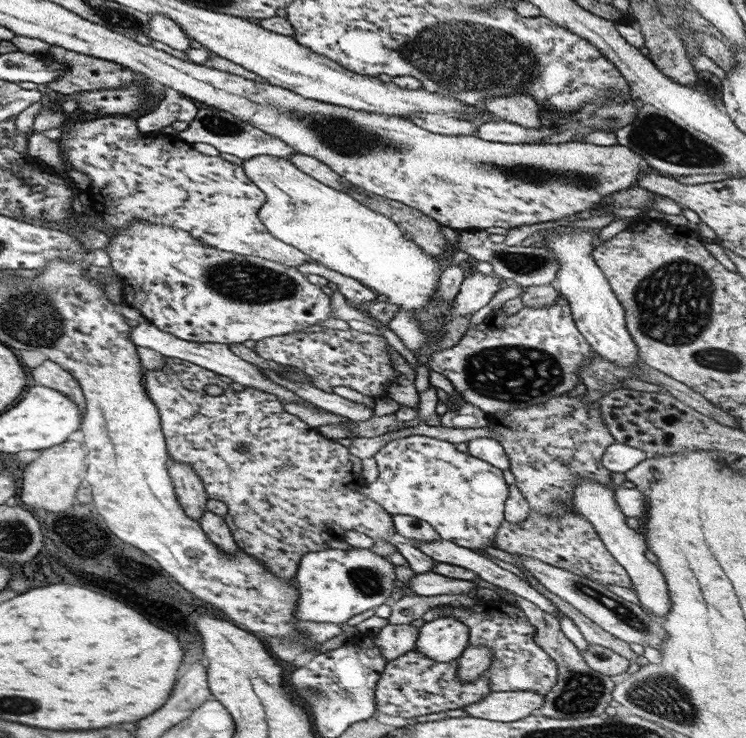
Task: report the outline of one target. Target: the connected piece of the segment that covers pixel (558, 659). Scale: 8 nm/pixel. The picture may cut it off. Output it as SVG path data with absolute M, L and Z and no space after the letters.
M513 593L507 594L515 600L517 605L527 616L529 624L535 627L533 641L549 658L555 661L557 667L557 682L555 686L545 694L545 703L535 710L535 714L547 716L547 718L559 718L559 720L571 720L571 718L589 718L599 716L609 706L612 700L611 692L614 686L614 678L591 671L583 660L581 653L566 638L559 628L558 619L547 612L543 612L528 600Z

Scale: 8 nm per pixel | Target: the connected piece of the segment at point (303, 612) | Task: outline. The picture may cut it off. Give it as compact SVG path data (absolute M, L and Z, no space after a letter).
M329 548L305 553L299 559L292 580L299 590L295 603L295 618L299 621L341 625L355 614L374 610L379 604L388 603L395 578L395 566L387 558L373 554L369 549Z

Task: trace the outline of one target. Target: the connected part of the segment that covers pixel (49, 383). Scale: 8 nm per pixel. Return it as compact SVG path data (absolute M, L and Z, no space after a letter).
M47 359L30 370L35 385L53 388L53 390L61 392L63 396L73 402L73 405L77 406L81 412L81 417L85 414L84 396L77 379L73 375Z

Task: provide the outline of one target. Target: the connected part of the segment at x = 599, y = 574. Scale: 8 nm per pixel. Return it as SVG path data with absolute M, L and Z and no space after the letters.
M529 509L529 514L523 521L511 523L511 521L503 519L493 535L493 545L509 555L541 560L545 564L567 570L577 576L583 576L583 578L593 580L603 586L605 584L621 586L621 588L631 588L632 586L629 575L609 555L601 539L593 530L593 525L575 512L567 511L563 515L551 517L551 515L543 515L543 513Z

